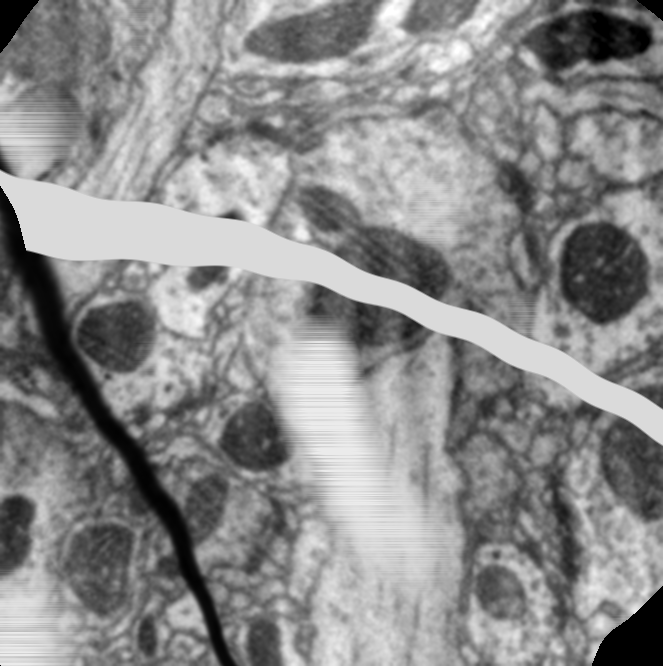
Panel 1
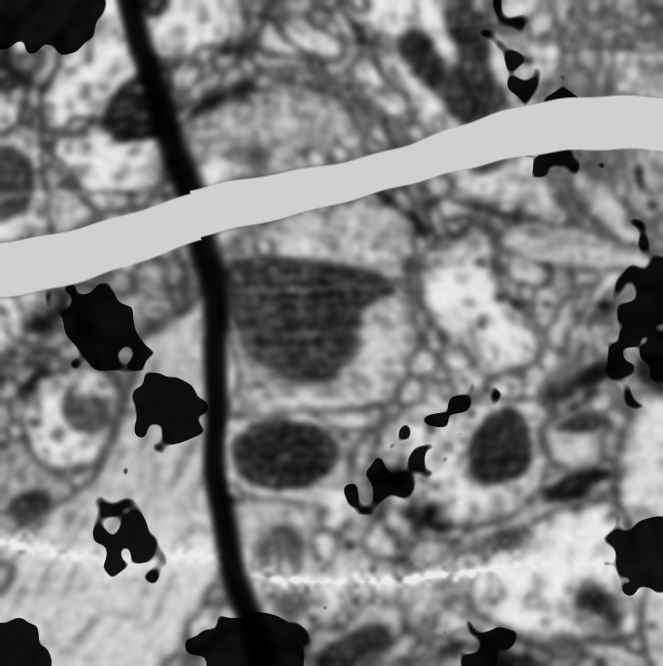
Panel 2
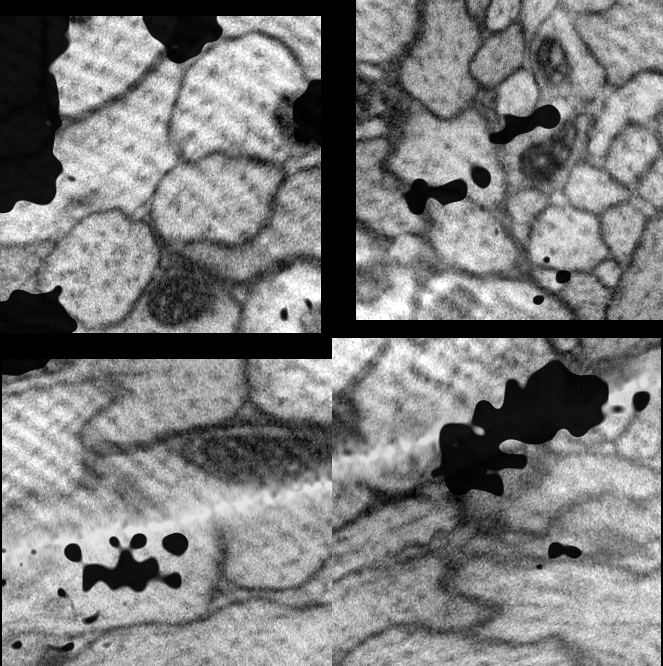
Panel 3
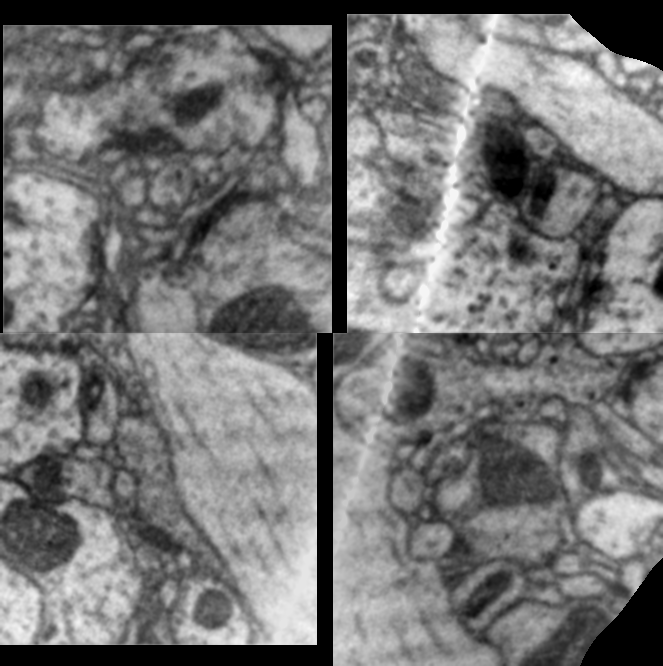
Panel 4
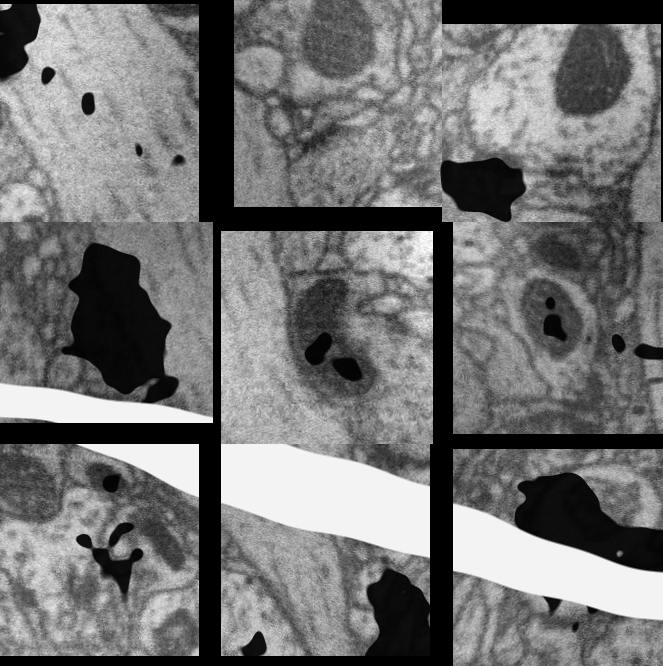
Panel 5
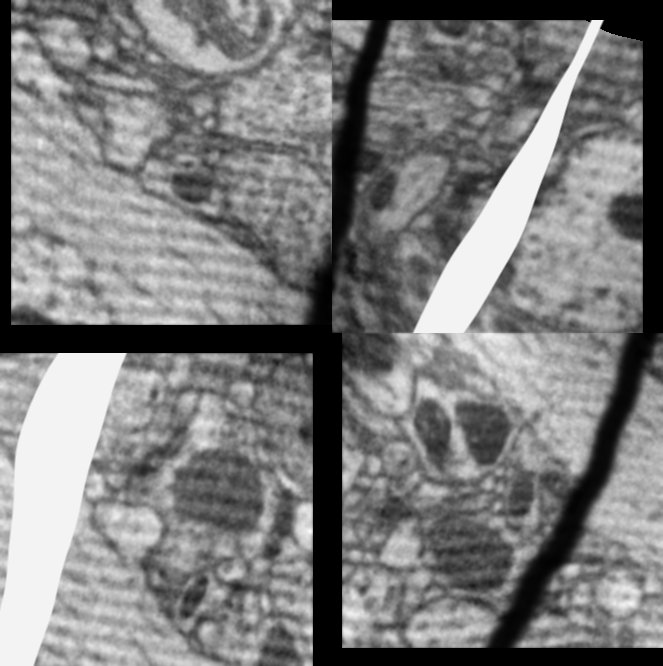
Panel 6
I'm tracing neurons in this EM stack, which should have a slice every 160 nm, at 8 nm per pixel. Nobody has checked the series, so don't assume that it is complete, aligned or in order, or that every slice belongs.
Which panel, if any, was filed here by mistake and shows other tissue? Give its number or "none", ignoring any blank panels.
3

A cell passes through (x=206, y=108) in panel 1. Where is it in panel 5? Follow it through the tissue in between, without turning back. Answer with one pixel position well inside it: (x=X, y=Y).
(x=511, y=374)

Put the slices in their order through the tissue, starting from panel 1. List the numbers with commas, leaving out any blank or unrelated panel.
1, 2, 4, 5, 6

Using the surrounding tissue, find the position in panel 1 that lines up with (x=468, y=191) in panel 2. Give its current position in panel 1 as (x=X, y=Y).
(x=298, y=88)

